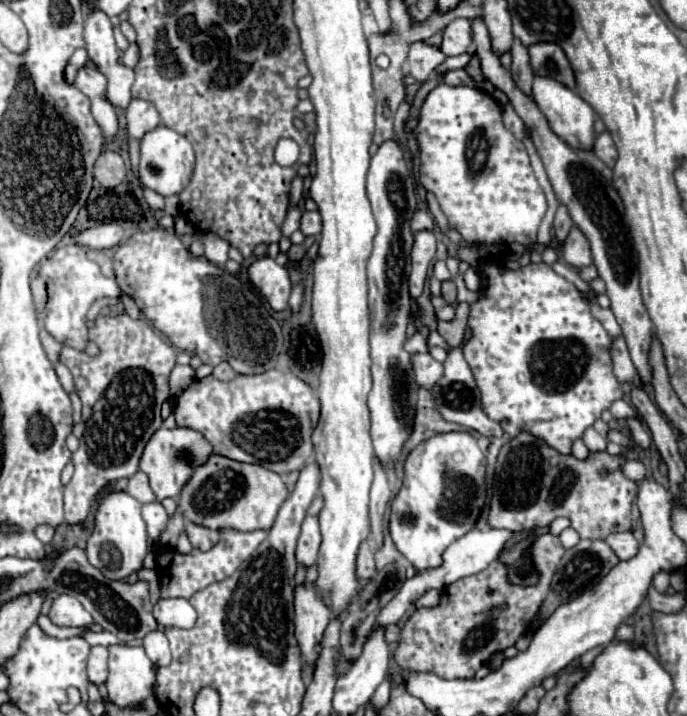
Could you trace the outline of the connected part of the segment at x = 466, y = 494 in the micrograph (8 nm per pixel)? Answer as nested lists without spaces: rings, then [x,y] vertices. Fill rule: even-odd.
[[[442,433],[420,443],[404,463],[404,483],[392,503],[390,535],[398,551],[418,571],[440,567],[446,547],[476,525],[486,491],[486,455],[470,433]]]

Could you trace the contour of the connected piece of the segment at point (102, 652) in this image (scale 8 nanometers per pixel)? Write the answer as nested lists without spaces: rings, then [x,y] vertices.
[[[92,647],[90,659],[88,659],[88,679],[96,687],[102,685],[108,677],[108,649],[106,647]]]

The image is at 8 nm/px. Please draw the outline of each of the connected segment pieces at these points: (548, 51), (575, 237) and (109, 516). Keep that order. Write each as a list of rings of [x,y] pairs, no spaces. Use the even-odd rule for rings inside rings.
[[[536,43],[536,45],[528,47],[528,55],[530,55],[530,67],[536,77],[554,79],[554,81],[566,85],[568,89],[576,87],[570,61],[558,45]]]
[[[572,227],[568,239],[566,239],[564,247],[562,247],[562,253],[564,253],[566,263],[570,263],[572,267],[584,267],[584,265],[592,263],[588,241],[580,233],[580,229],[576,229],[576,227]]]
[[[106,491],[98,499],[98,509],[94,513],[94,531],[88,539],[86,553],[88,561],[106,577],[126,579],[130,573],[138,571],[142,567],[142,559],[148,553],[142,503],[126,491]]]

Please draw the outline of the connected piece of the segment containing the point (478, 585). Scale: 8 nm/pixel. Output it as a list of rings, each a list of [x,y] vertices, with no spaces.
[[[546,533],[532,545],[532,561],[536,561],[536,569],[540,569],[540,581],[534,587],[508,585],[500,561],[494,561],[476,575],[452,583],[446,587],[434,609],[416,609],[408,617],[402,627],[400,645],[394,653],[396,663],[402,669],[434,673],[442,679],[472,679],[474,673],[488,663],[492,653],[512,647],[516,639],[528,631],[546,599],[562,555],[564,547],[560,539]]]

